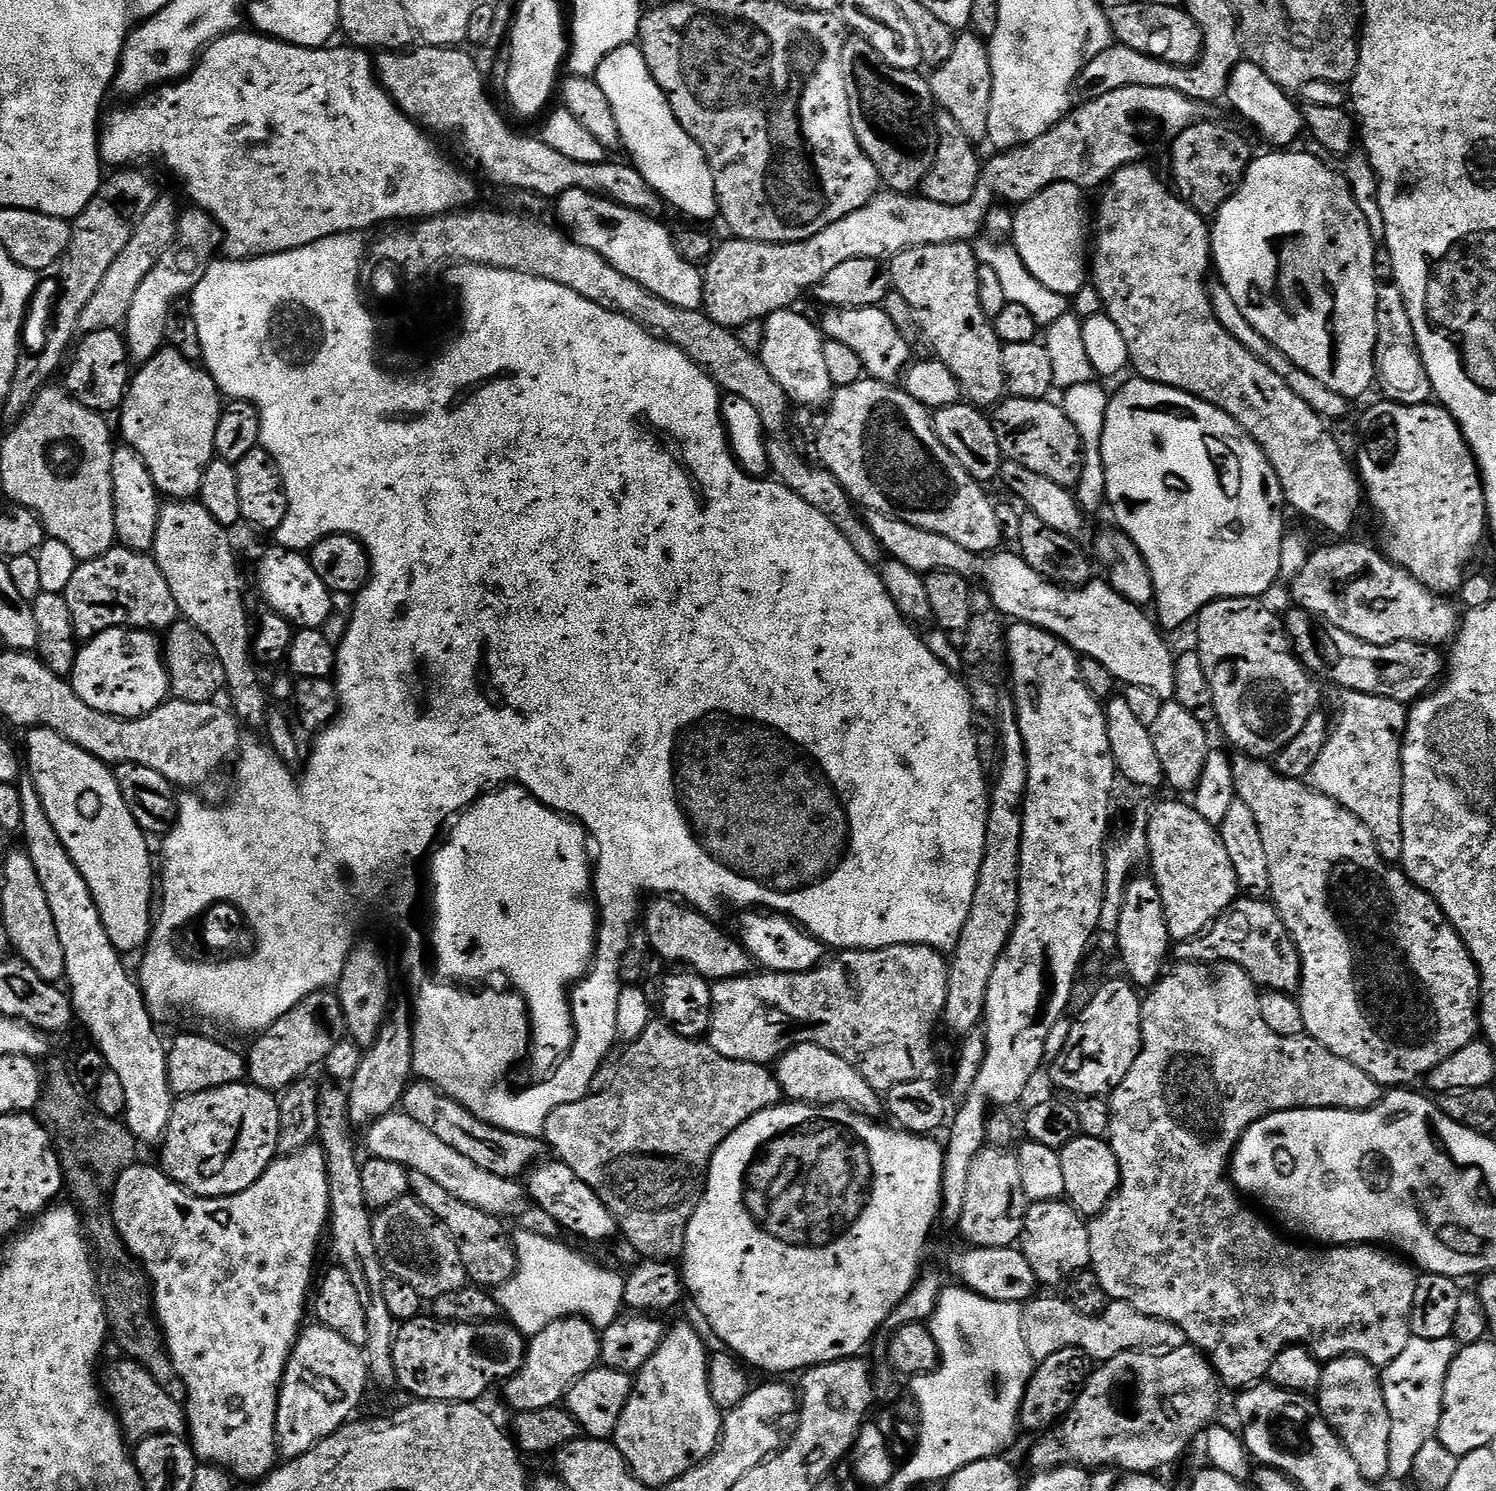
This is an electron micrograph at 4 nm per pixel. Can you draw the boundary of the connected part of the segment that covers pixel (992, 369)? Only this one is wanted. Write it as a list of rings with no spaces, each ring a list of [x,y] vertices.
[[[971,243],[943,244],[942,246],[918,246],[908,248],[897,256],[891,257],[891,287],[906,302],[910,302],[916,314],[916,323],[926,344],[933,348],[935,359],[942,363],[960,380],[961,393],[981,410],[991,409],[1006,396],[1004,371],[1002,370],[1002,345],[996,333],[995,323],[982,310],[978,302],[978,270],[980,264],[976,258],[975,247]]]

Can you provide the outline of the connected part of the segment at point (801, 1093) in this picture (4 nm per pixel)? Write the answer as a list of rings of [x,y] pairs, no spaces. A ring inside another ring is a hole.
[[[796,1044],[789,1052],[783,1052],[779,1060],[775,1061],[774,1075],[776,1081],[780,1083],[781,1093],[789,1101],[849,1108],[850,1111],[858,1113],[859,1116],[869,1118],[880,1118],[880,1115],[882,1117],[885,1115],[886,1104],[881,1093],[876,1092],[874,1086],[870,1086],[870,1082],[866,1082],[866,1078],[862,1078],[862,1074],[858,1074],[858,1070],[854,1070],[854,1066],[850,1066],[850,1062],[846,1062],[846,1058],[838,1058],[838,1054],[834,1054],[822,1046]]]

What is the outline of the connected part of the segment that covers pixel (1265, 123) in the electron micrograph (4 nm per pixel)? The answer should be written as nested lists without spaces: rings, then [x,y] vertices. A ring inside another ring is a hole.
[[[1241,62],[1234,66],[1234,70],[1228,79],[1228,91],[1226,93],[1226,104],[1229,104],[1266,143],[1268,146],[1288,146],[1299,132],[1305,131],[1304,116],[1301,109],[1291,100],[1285,89],[1278,87],[1258,66]]]

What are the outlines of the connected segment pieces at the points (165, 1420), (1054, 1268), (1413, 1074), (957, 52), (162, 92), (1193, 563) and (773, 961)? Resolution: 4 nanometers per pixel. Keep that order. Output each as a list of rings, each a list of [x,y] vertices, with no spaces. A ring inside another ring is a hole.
[[[120,1358],[117,1364],[112,1364],[108,1369],[102,1372],[102,1391],[110,1401],[119,1421],[120,1429],[124,1432],[129,1441],[139,1442],[153,1436],[154,1434],[174,1434],[175,1436],[184,1436],[188,1431],[188,1414],[184,1404],[174,1402],[158,1382],[154,1382],[154,1376],[150,1370],[146,1370],[136,1360]]]
[[[1063,1199],[1029,1203],[1018,1247],[1026,1262],[1030,1262],[1030,1270],[1034,1270],[1037,1285],[1040,1286],[1062,1286],[1072,1276],[1085,1271],[1092,1263],[1090,1234],[1085,1217]]]
[[[1236,754],[1231,757],[1233,786],[1235,795],[1250,808],[1262,836],[1267,865],[1269,866],[1270,900],[1280,920],[1291,936],[1296,952],[1300,955],[1300,986],[1298,1003],[1302,1012],[1304,1031],[1313,1040],[1317,1040],[1330,1054],[1338,1054],[1338,1058],[1346,1058],[1346,1062],[1354,1062],[1358,1070],[1370,1074],[1374,1082],[1385,1089],[1396,1090],[1401,1086],[1412,1086],[1415,1080],[1423,1081],[1428,1073],[1433,1072],[1446,1058],[1454,1058],[1462,1046],[1477,1039],[1480,1032],[1480,972],[1472,960],[1470,950],[1462,942],[1454,926],[1446,918],[1438,902],[1430,894],[1420,889],[1403,867],[1393,866],[1382,858],[1376,849],[1370,830],[1350,810],[1346,810],[1337,800],[1326,798],[1321,792],[1308,787],[1304,780],[1286,780],[1267,760],[1254,760],[1251,756]]]
[[[971,30],[961,31],[954,42],[950,58],[946,58],[942,66],[931,69],[927,81],[933,101],[939,107],[940,104],[944,107],[941,108],[943,115],[954,118],[960,133],[973,142],[987,141],[992,97],[992,67],[988,44]]]
[[[237,30],[226,36],[219,36],[200,53],[191,72],[187,76],[169,82],[137,99],[133,108],[116,108],[105,115],[98,132],[100,159],[105,165],[136,166],[140,160],[161,160],[180,179],[182,187],[188,191],[191,203],[212,217],[215,227],[224,231],[222,248],[233,260],[248,260],[251,256],[267,256],[270,252],[285,252],[318,242],[327,236],[337,236],[340,232],[363,233],[364,228],[385,222],[415,222],[429,216],[442,216],[445,212],[464,210],[473,203],[476,184],[464,172],[459,172],[440,153],[437,141],[416,121],[404,115],[390,94],[376,79],[374,60],[367,51],[355,46],[325,46],[322,48],[299,48],[293,44],[283,44],[271,36],[255,30]]]
[[[1132,378],[1109,399],[1106,410],[1106,422],[1102,434],[1102,458],[1106,470],[1107,507],[1112,507],[1112,516],[1116,519],[1115,527],[1131,540],[1132,545],[1142,554],[1146,566],[1152,575],[1152,591],[1155,599],[1160,600],[1160,616],[1158,624],[1161,629],[1180,628],[1184,623],[1195,621],[1202,609],[1215,600],[1225,600],[1231,596],[1263,597],[1263,592],[1272,588],[1272,583],[1280,580],[1280,551],[1286,535],[1284,528],[1284,512],[1286,513],[1282,486],[1278,482],[1278,474],[1270,466],[1266,454],[1250,439],[1222,410],[1218,410],[1197,396],[1186,394],[1177,388],[1155,384],[1149,380]]]
[[[744,910],[740,915],[740,945],[751,955],[753,961],[765,972],[798,974],[818,968],[826,959],[826,946],[812,936],[790,916],[771,910]]]

